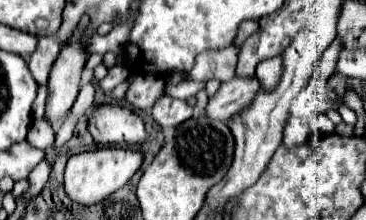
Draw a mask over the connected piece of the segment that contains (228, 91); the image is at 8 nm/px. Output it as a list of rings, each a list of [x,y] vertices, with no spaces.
[[[255,77],[251,79],[231,79],[227,83],[221,83],[219,91],[209,97],[209,103],[205,107],[205,115],[211,119],[223,119],[229,121],[233,113],[237,113],[241,107],[245,107],[251,97],[257,93],[259,81]]]

